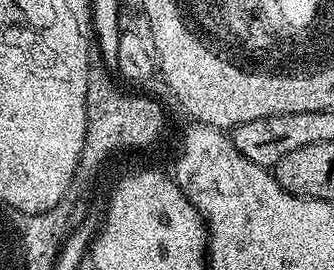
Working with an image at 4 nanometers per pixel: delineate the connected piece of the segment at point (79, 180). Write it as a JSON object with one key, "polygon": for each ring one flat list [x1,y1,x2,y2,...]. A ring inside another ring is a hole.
{"polygon":[[97,49,89,52,89,72,87,73,87,133,83,141,83,149,79,165,73,174,67,193,55,205,57,211,61,207,69,207,69,230,73,231,84,219,91,208,89,194,93,191,93,182,101,171,101,166,116,151,129,151,132,147,149,147,161,135,165,127,165,111,153,99,145,95,128,95,113,84,114,76,106,67]]}

